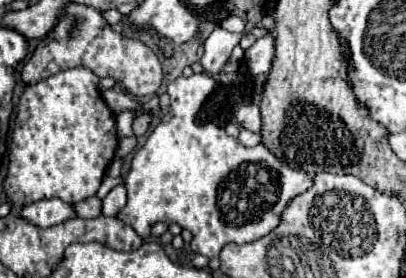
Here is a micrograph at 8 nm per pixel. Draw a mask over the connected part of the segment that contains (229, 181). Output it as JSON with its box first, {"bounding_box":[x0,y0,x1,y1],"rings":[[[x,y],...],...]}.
{"bounding_box":[117,28,313,258],"rings":[[[215,28],[203,42],[205,54],[201,66],[205,72],[189,78],[179,76],[167,86],[171,112],[161,118],[147,142],[135,152],[131,168],[123,178],[127,204],[117,218],[131,224],[141,238],[151,234],[151,224],[155,222],[175,222],[193,234],[195,254],[215,258],[229,242],[247,244],[271,232],[279,224],[283,208],[291,198],[313,184],[313,176],[287,168],[263,148],[263,144],[247,148],[231,136],[203,136],[195,124],[201,104],[217,86],[215,76],[229,60],[241,36],[243,34],[231,34],[225,28]]]}

